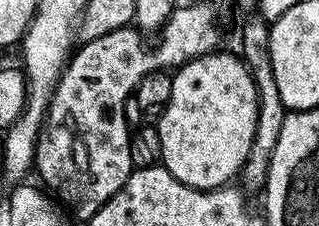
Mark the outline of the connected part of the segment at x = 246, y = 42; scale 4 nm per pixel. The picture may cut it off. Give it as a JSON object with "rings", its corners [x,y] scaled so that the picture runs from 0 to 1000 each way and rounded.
{"rings":[[[799,71],[790,97],[765,106],[755,252],[781,301],[793,336],[793,372],[806,389],[806,566],[793,584],[793,637],[781,690],[743,774],[746,810],[774,850],[821,845],[834,827],[843,726],[856,708],[856,655],[868,655],[868,602],[881,602],[881,549],[893,549],[906,500],[881,442],[881,403],[868,394],[868,336],[856,336],[856,248],[843,230],[846,173],[850,137],[821,75]]]}

